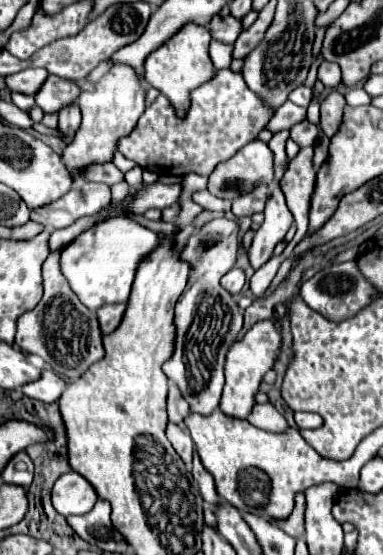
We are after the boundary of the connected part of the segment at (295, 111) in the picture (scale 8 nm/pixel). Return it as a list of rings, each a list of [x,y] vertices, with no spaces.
[[[285,102],[281,104],[281,108],[277,108],[273,120],[269,120],[267,128],[271,132],[279,132],[279,130],[289,130],[293,124],[301,122],[305,118],[305,108],[293,104],[293,102]]]

